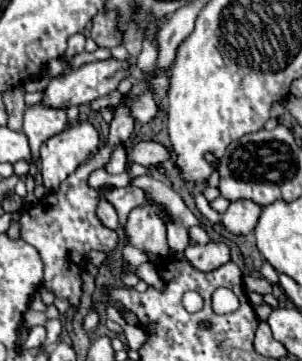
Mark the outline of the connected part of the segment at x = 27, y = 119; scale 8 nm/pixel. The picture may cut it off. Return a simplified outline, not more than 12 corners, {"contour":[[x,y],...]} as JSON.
{"contour":[[36,103],[24,113],[24,133],[30,139],[38,169],[40,145],[68,125],[64,109]]}

